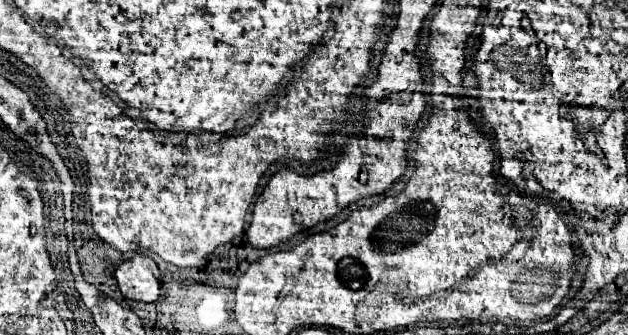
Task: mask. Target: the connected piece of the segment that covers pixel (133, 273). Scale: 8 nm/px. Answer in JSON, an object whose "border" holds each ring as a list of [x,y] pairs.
{"border":[[[135,254],[133,258],[125,260],[115,270],[115,278],[121,294],[129,300],[155,302],[161,296],[159,268],[145,254]]]}

